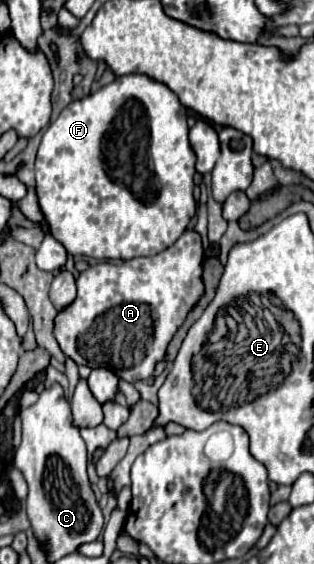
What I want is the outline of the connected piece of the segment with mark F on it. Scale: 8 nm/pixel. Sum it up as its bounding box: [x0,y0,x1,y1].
[35,74,197,260]

